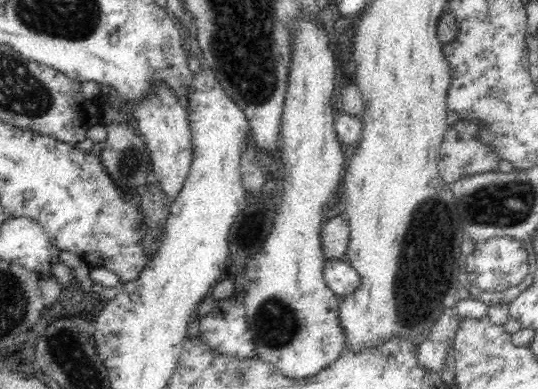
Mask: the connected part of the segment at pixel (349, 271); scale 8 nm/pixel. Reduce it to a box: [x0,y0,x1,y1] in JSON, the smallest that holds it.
[323,259,359,299]

